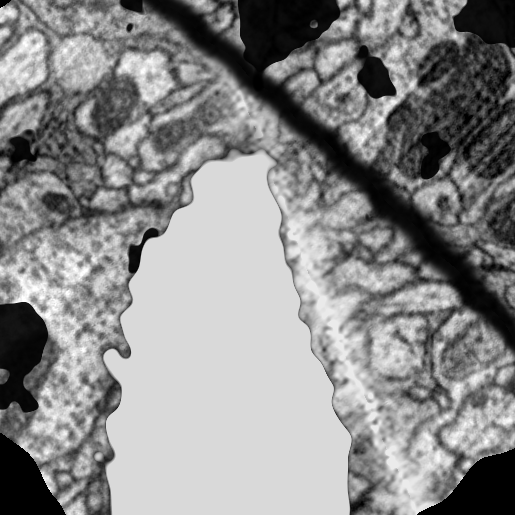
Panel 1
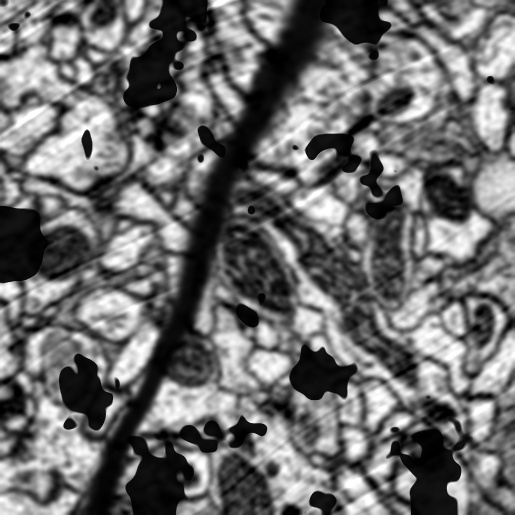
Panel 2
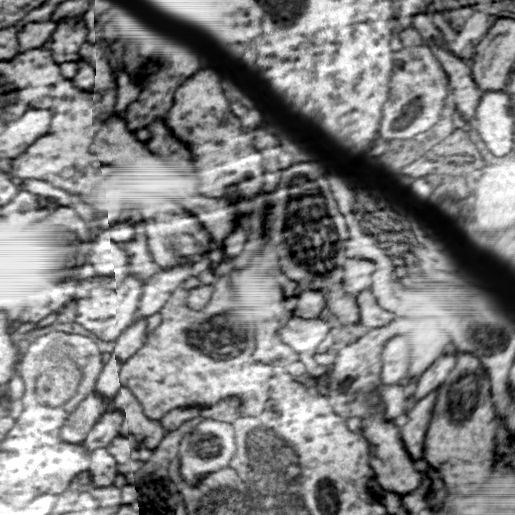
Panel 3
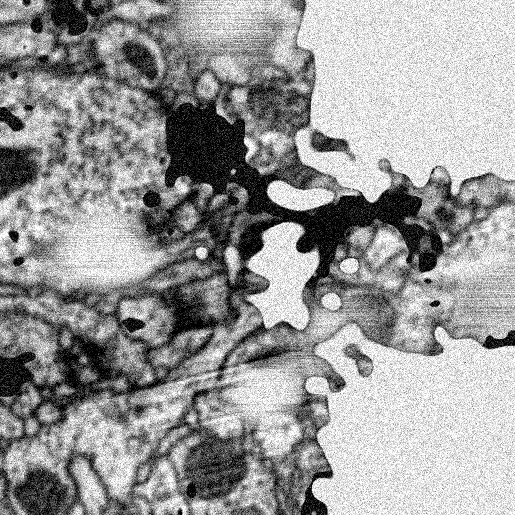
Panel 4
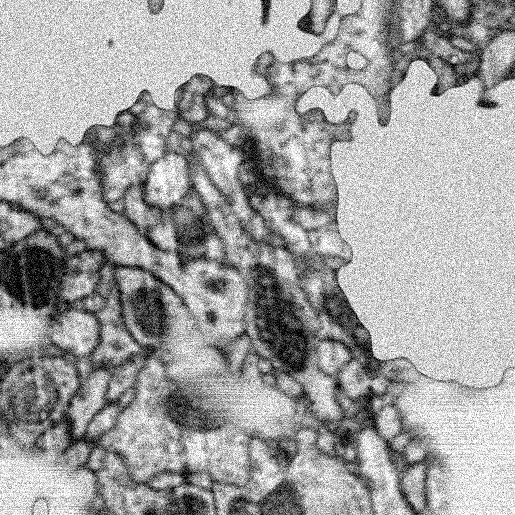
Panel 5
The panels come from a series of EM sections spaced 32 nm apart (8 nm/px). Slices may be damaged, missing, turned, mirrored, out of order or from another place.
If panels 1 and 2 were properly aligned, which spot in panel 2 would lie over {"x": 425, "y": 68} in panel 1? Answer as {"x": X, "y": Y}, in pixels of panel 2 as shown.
{"x": 295, "y": 511}

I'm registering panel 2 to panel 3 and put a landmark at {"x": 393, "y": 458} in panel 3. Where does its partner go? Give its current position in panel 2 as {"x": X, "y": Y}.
{"x": 358, "y": 494}

